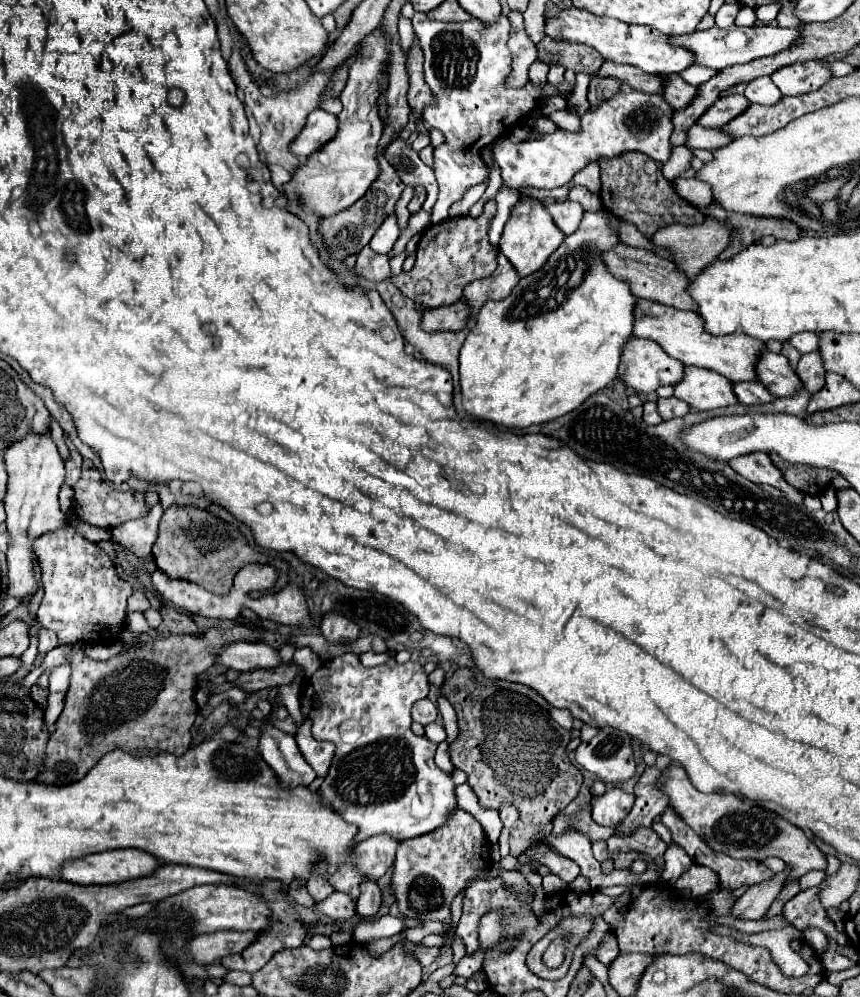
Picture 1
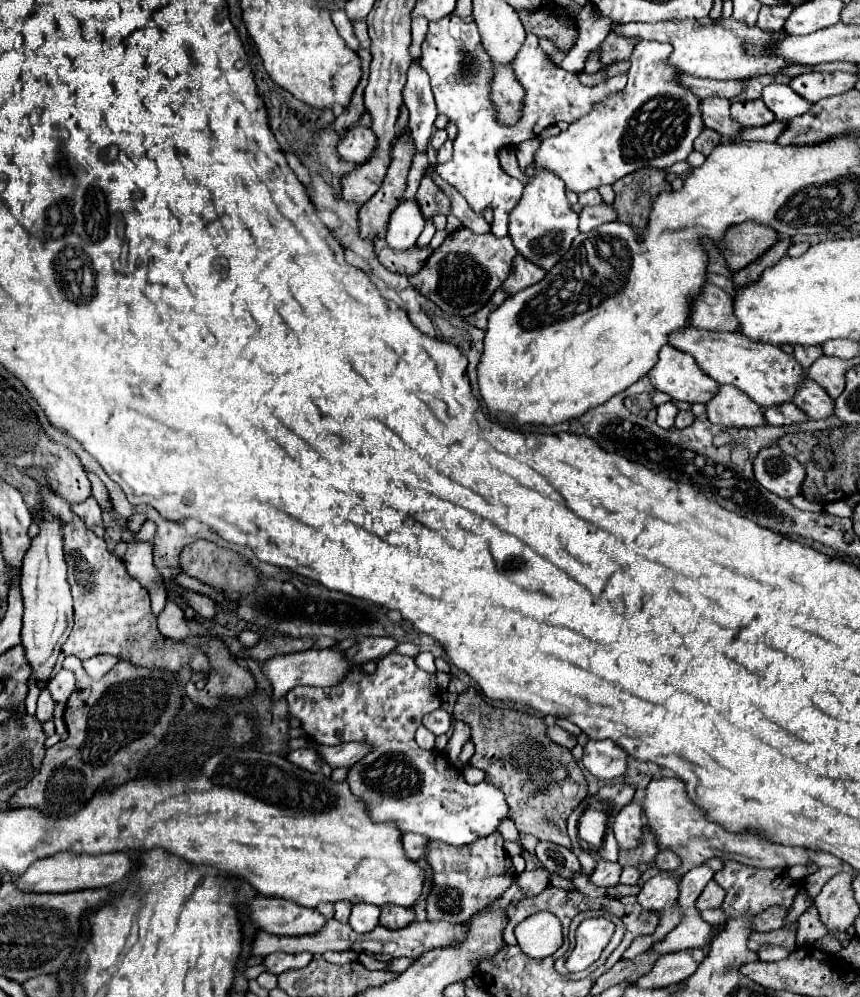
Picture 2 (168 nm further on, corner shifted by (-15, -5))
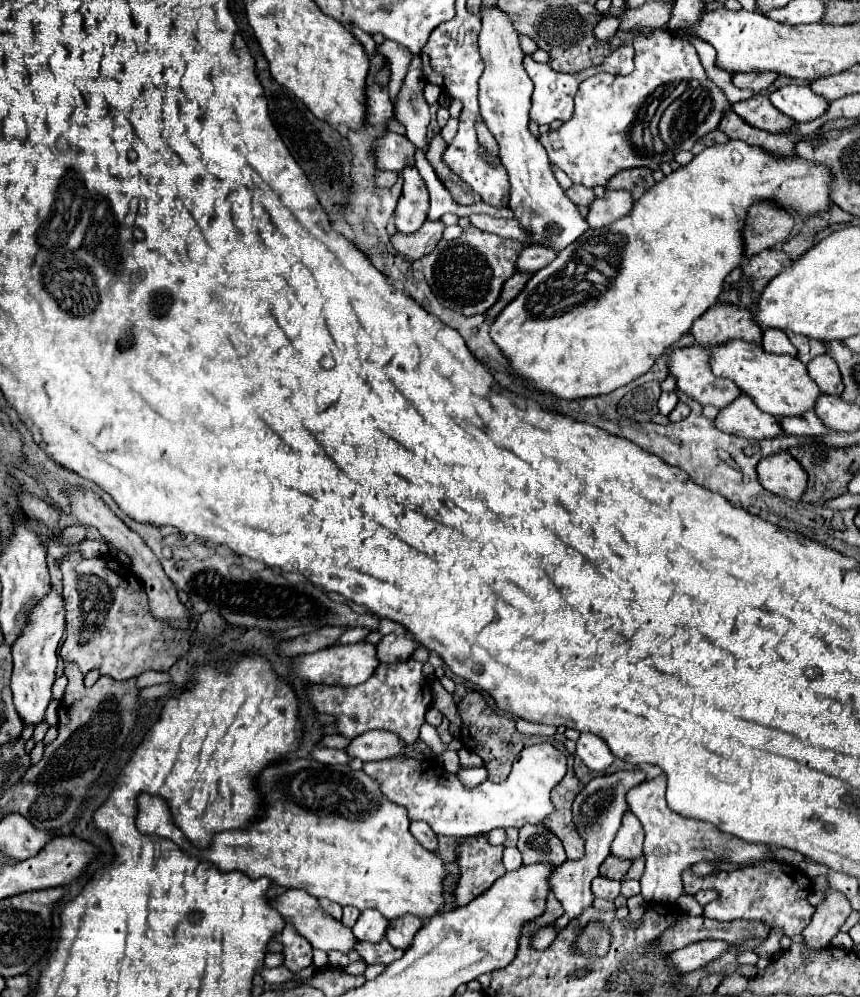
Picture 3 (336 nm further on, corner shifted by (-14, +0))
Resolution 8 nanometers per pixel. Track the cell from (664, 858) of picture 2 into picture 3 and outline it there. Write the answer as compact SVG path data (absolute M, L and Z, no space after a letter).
M644 855L633 862L631 868L629 868L624 879L632 879L639 881L642 877L645 869L645 857Z

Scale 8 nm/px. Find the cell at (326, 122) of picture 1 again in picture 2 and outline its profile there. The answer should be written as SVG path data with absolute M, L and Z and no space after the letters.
M352 127L350 131L346 131L338 143L338 151L342 155L342 159L348 159L356 165L366 163L374 151L376 151L376 135L372 129L364 129L364 127Z

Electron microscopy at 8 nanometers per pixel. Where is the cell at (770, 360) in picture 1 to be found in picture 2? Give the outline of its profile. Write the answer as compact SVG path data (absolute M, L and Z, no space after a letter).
M806 379L806 383L800 387L794 397L794 405L800 407L810 419L828 419L834 415L834 399L830 399L812 379Z

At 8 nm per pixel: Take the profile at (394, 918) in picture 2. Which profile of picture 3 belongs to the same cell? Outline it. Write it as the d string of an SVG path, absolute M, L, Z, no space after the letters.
M405 914L403 918L395 918L395 920L389 920L389 928L387 928L387 940L395 946L395 948L401 948L405 950L415 932L423 926L423 920L421 918L415 918L413 914Z

